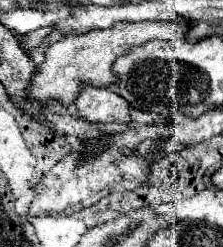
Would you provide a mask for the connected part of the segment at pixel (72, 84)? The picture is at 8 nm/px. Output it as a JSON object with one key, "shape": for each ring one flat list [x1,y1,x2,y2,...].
{"shape":[[192,18,172,24,172,22,118,22,108,30,90,30,90,34,68,34,62,36,46,50,46,60,42,68,34,74,30,96,38,102,60,100,62,104,72,104,84,86,110,86,116,82,112,74,112,62,124,54,128,48,138,46,148,40,182,40,190,28]]}

